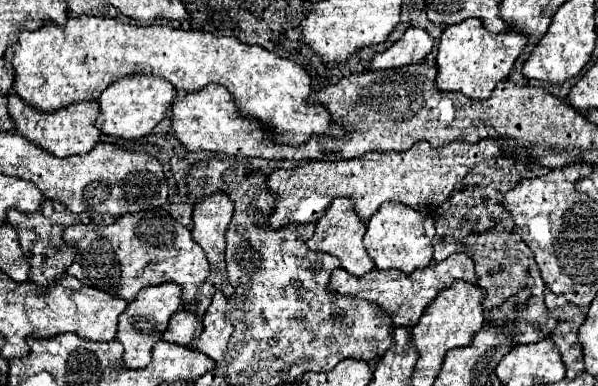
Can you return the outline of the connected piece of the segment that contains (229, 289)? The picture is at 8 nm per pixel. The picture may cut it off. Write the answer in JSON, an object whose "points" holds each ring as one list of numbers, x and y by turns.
{"points":[[214,193,214,195,208,195,202,203,198,203,198,207,194,207,194,213,192,213,192,221,194,221,194,225,192,225,192,237,204,249,204,253,206,253,206,257,210,261,210,275,208,275,208,279,202,283,202,287,196,293,196,301,198,301,196,315,198,317,202,317,206,313,206,309,210,307,212,297,214,297,216,291,224,291,228,297,234,293,234,287,230,285,230,281,226,277,226,267,224,267,226,229,228,229,228,223,232,219,232,211,234,211,234,205,228,199,228,195]]}

